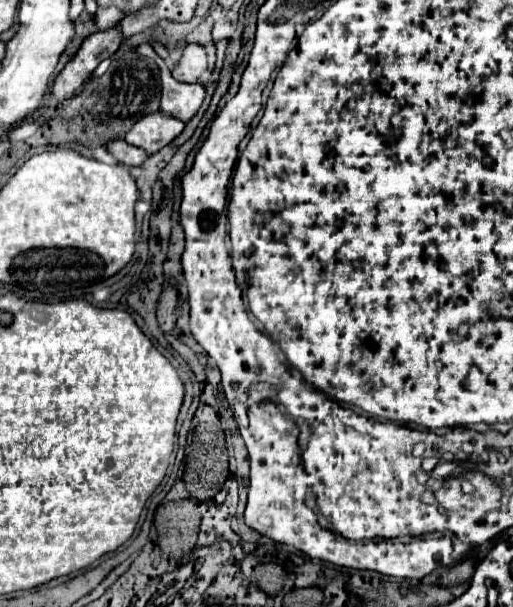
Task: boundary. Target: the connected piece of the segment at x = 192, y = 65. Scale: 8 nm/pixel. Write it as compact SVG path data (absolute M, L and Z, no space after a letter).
M188 44L182 52L180 62L172 70L172 76L178 82L200 82L200 78L206 70L208 70L206 50L198 44Z

